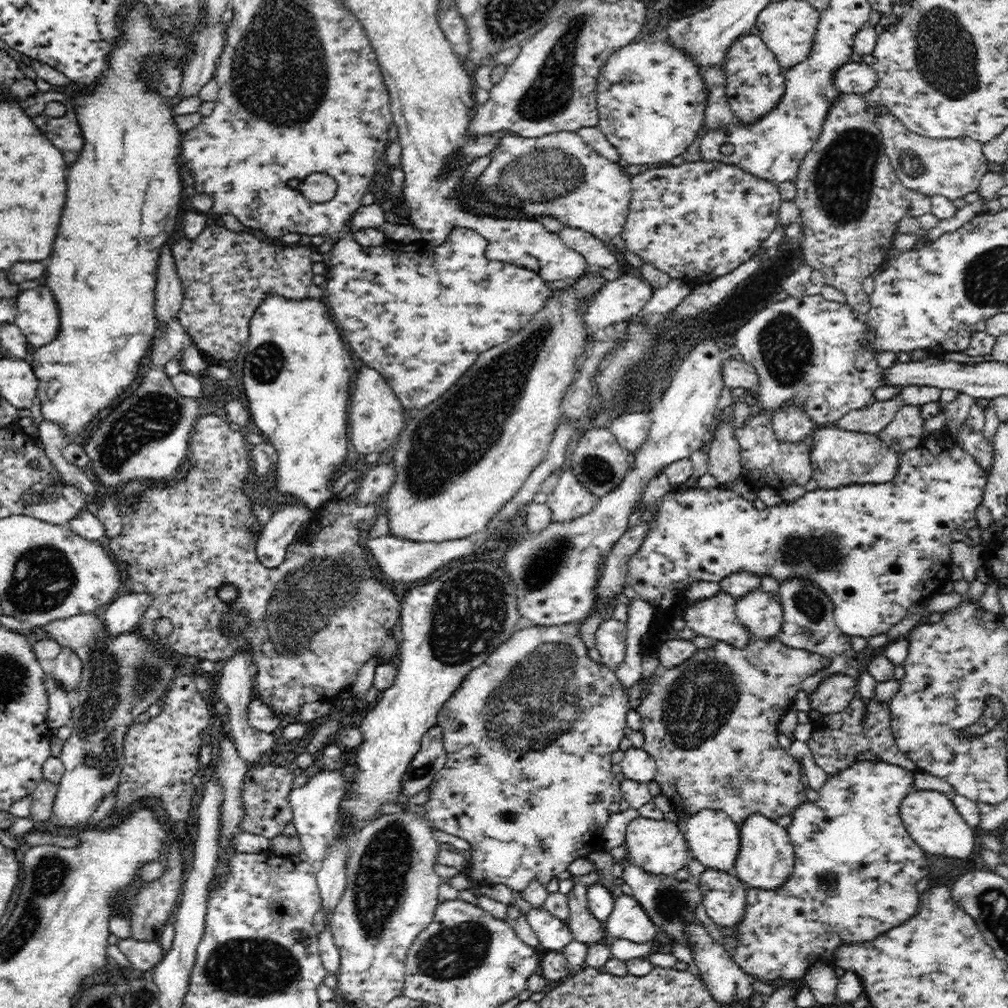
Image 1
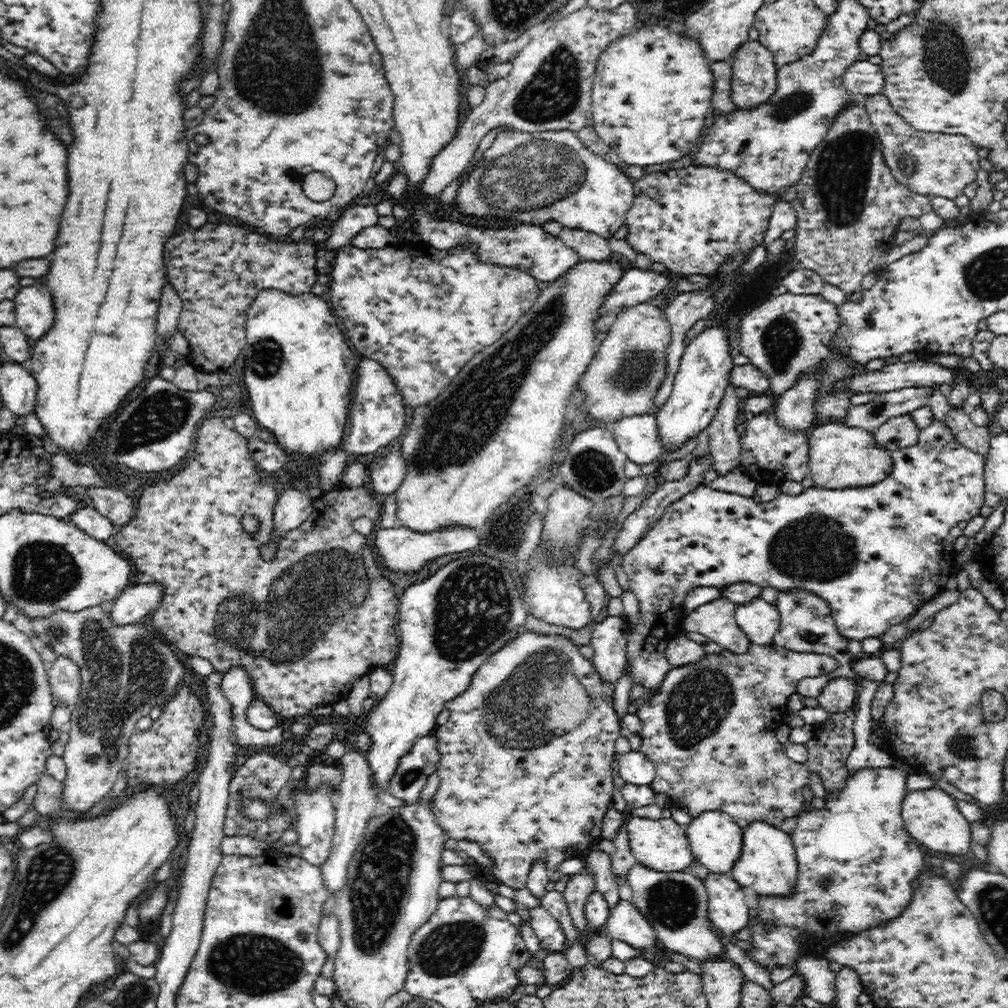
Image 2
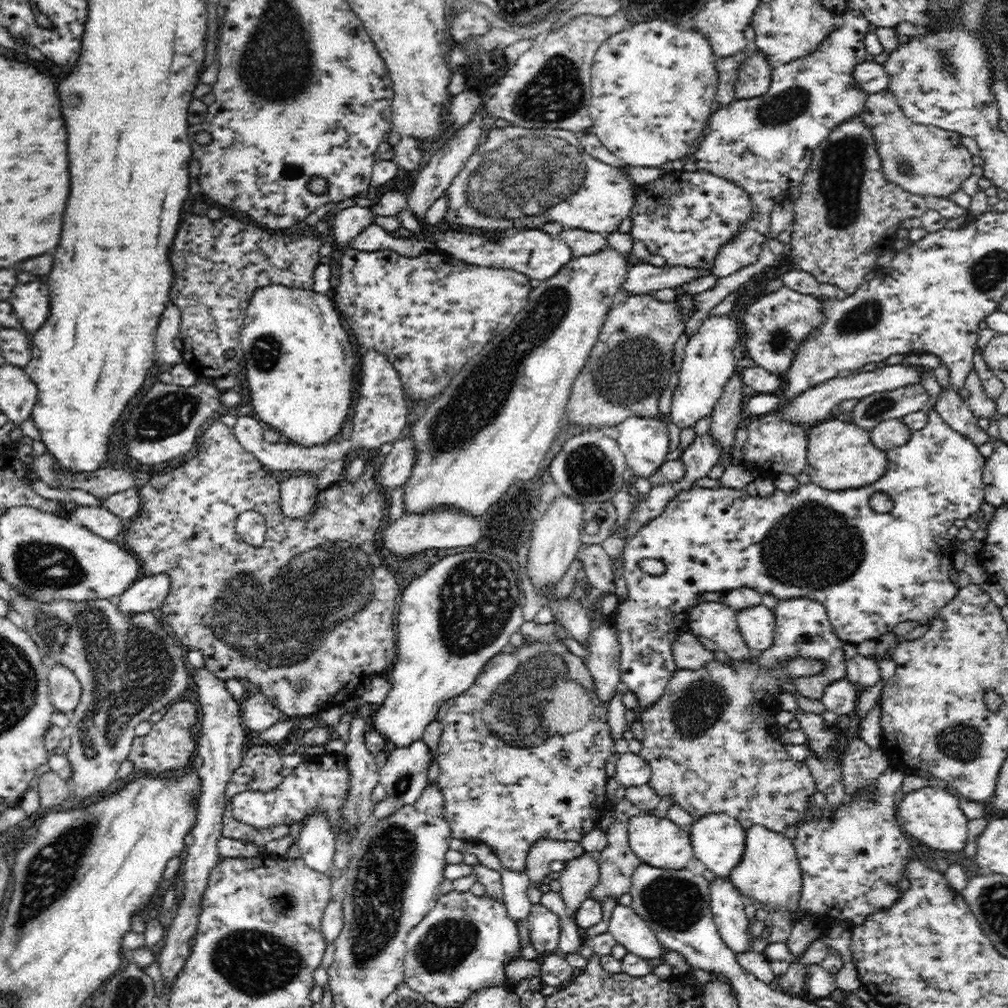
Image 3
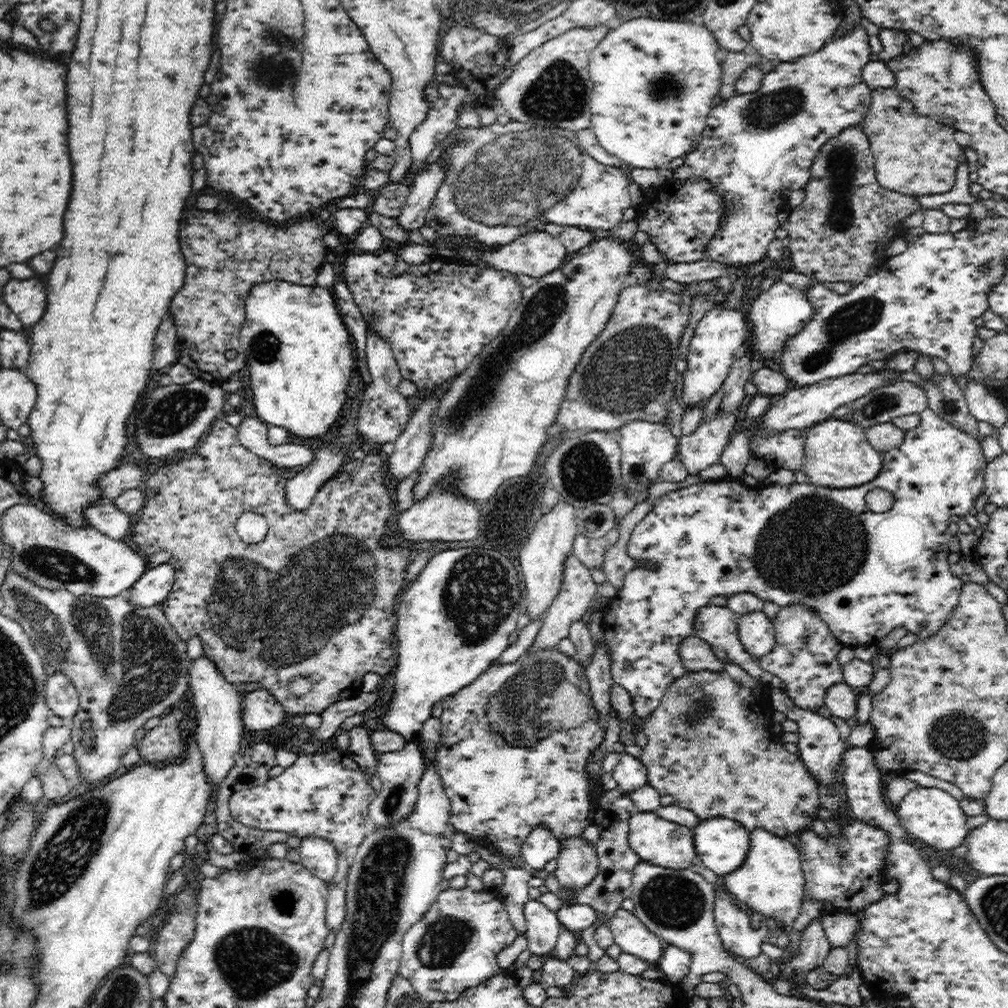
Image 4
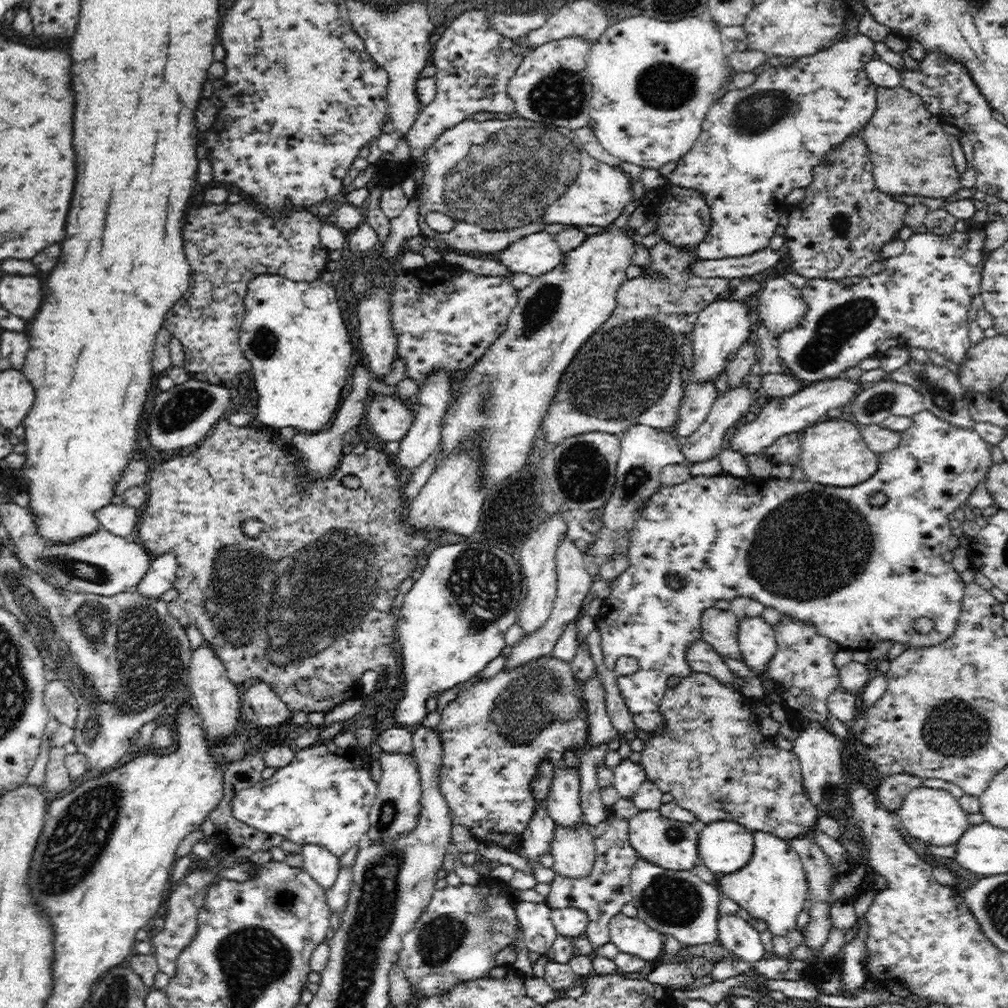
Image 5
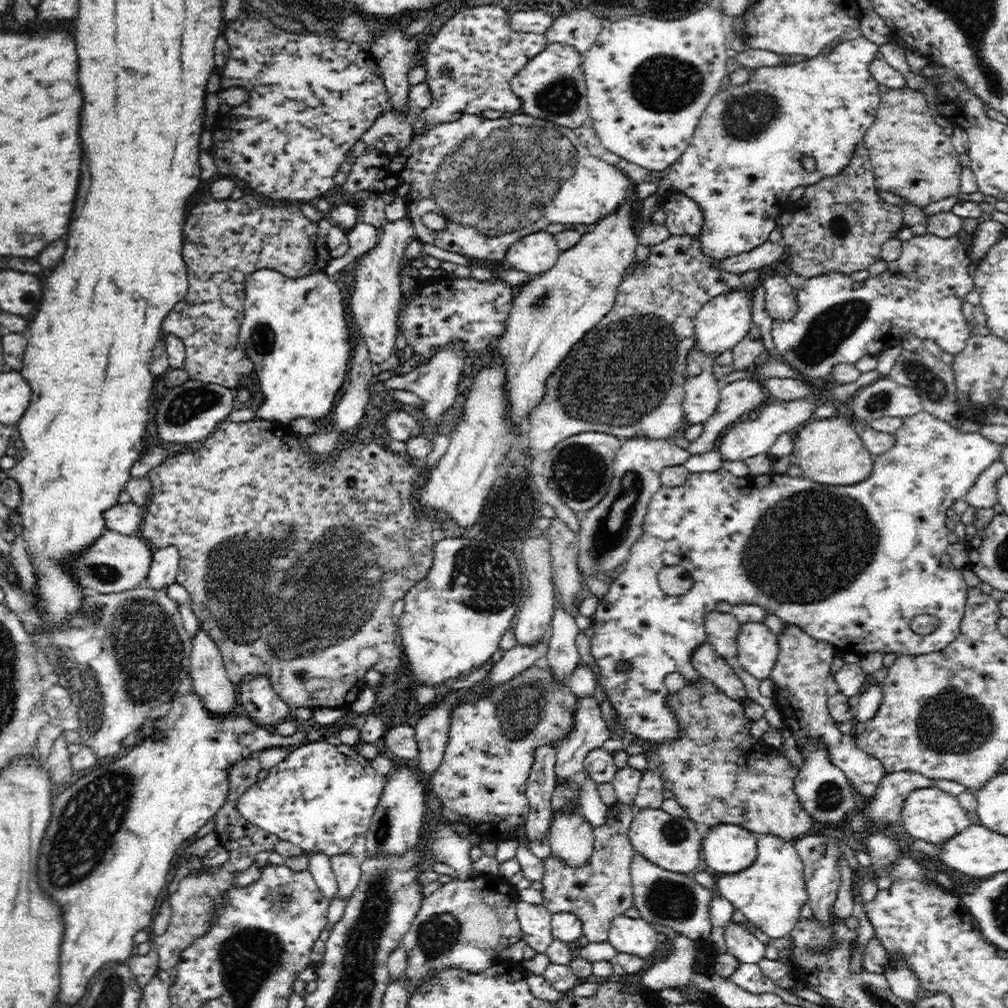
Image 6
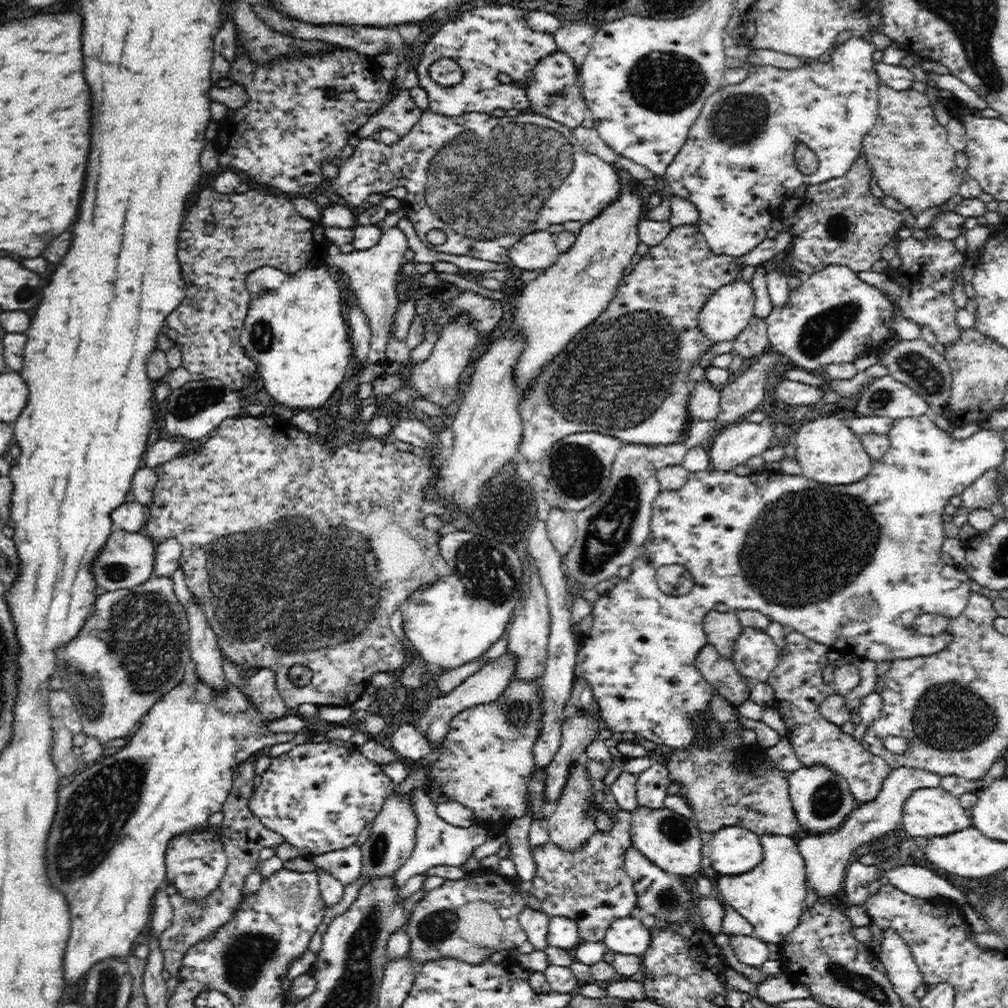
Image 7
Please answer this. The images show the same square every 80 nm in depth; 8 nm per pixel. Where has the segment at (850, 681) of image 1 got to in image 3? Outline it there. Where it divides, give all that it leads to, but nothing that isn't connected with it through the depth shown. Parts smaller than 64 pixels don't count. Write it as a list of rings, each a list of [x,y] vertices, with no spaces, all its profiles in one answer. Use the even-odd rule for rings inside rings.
[[[840,679],[825,688],[821,701],[825,710],[837,715],[852,715],[857,711],[861,689],[848,679]]]

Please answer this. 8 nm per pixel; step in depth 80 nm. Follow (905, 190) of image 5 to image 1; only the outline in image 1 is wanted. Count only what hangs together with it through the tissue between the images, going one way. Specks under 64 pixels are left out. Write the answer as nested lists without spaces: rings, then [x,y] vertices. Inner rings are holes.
[[[874,108],[871,113],[879,124],[882,143],[893,171],[904,186],[928,196],[940,195],[953,201],[970,192],[978,192],[980,179],[988,172],[988,158],[983,155],[983,144],[970,138],[930,139],[910,132],[906,126],[885,110]]]

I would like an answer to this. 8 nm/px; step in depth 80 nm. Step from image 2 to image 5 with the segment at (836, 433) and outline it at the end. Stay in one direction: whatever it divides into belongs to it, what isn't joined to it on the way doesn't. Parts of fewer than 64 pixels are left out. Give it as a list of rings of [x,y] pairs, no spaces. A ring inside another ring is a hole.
[[[824,419],[801,433],[799,461],[804,478],[812,483],[852,487],[870,479],[879,466],[879,456],[872,452],[860,432],[860,426],[848,420]]]

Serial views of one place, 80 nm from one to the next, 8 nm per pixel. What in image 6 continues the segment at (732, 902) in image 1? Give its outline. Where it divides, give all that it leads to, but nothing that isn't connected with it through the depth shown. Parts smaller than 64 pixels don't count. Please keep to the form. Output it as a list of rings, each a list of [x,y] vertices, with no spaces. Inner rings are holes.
[[[730,921],[724,929],[727,952],[742,964],[759,964],[765,956],[766,945],[744,925]]]

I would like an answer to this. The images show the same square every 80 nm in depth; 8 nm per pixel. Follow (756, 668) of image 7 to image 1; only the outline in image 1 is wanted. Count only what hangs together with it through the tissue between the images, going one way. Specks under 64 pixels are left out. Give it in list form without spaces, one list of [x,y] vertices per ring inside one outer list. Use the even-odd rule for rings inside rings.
[[[758,588],[737,600],[736,616],[750,636],[766,640],[776,636],[782,626],[782,604]]]

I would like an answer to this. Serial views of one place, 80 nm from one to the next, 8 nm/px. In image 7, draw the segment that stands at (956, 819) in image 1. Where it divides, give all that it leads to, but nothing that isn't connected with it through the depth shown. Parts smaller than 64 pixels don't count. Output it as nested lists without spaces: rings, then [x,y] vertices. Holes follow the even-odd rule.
[[[938,786],[936,788],[919,788],[904,803],[900,827],[912,838],[917,836],[946,836],[971,826],[970,817],[961,805],[959,797],[950,794]]]

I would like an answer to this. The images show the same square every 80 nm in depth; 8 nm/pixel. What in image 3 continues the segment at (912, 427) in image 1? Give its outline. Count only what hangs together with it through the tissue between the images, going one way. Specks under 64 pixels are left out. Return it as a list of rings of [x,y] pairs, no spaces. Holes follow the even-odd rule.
[[[899,418],[880,421],[874,428],[868,431],[874,446],[883,451],[895,449],[906,444],[910,440],[910,434],[913,432]]]

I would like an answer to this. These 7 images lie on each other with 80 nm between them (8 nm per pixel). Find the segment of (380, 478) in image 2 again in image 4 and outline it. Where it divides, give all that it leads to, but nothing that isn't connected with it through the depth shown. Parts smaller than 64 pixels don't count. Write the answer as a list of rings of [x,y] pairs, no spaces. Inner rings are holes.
[[[432,393],[422,394],[422,403],[410,417],[406,428],[395,440],[395,449],[388,458],[388,473],[392,481],[408,479],[422,467],[432,442],[431,416],[439,400]]]

